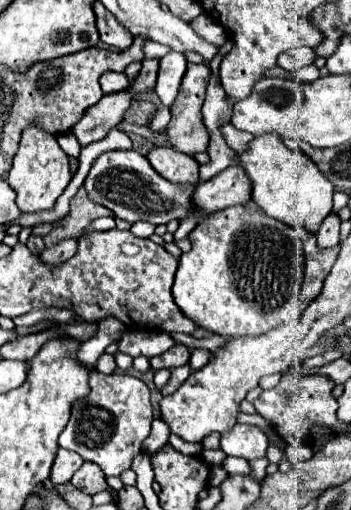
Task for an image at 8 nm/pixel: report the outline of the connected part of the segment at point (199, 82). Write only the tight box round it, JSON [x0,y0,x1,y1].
[167,63,211,155]

